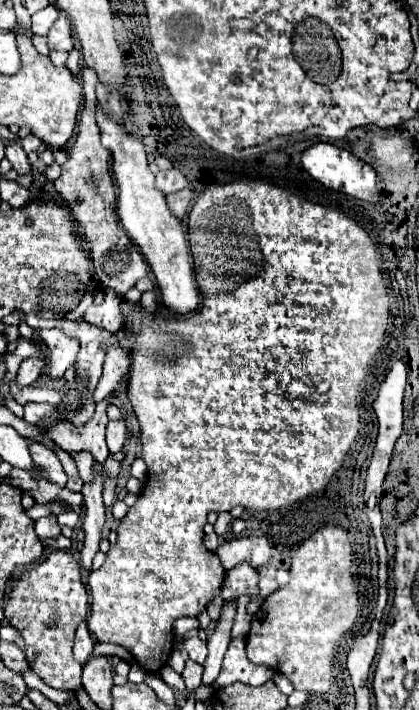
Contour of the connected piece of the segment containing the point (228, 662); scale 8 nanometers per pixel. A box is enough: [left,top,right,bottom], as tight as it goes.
[216,637,274,689]

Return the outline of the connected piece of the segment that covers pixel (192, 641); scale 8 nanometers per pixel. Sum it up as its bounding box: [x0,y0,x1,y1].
[184,637,208,663]

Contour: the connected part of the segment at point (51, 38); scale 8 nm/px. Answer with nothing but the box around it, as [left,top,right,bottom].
[48,15,74,51]

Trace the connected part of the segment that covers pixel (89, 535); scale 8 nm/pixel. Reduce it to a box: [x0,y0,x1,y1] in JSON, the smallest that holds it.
[80,471,104,569]

